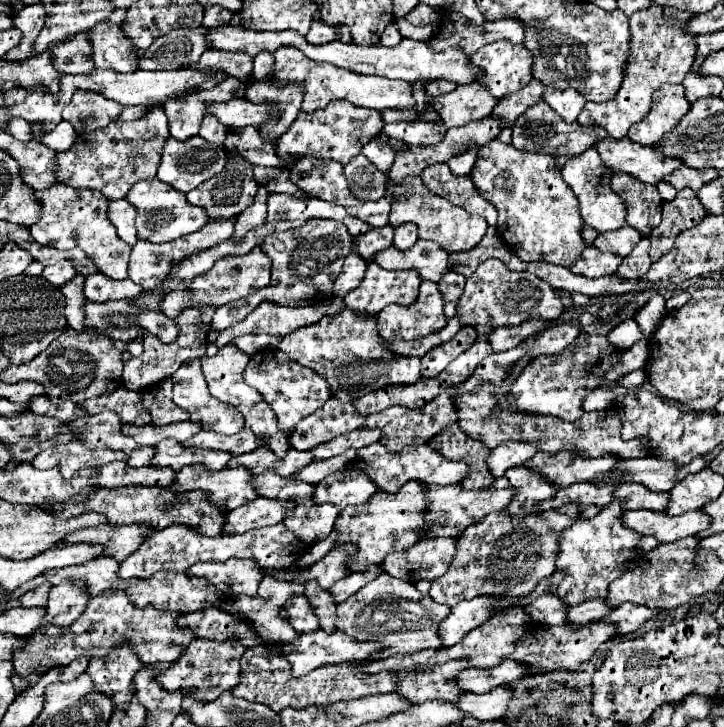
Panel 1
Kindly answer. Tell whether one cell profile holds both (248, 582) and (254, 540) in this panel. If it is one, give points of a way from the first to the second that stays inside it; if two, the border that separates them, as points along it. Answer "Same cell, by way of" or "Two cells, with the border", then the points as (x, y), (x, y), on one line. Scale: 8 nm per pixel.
Two cells, with the border (187, 572), (198, 562), (218, 563), (231, 559), (250, 559), (256, 561), (256, 564), (259, 564), (261, 569), (266, 570), (266, 572)

